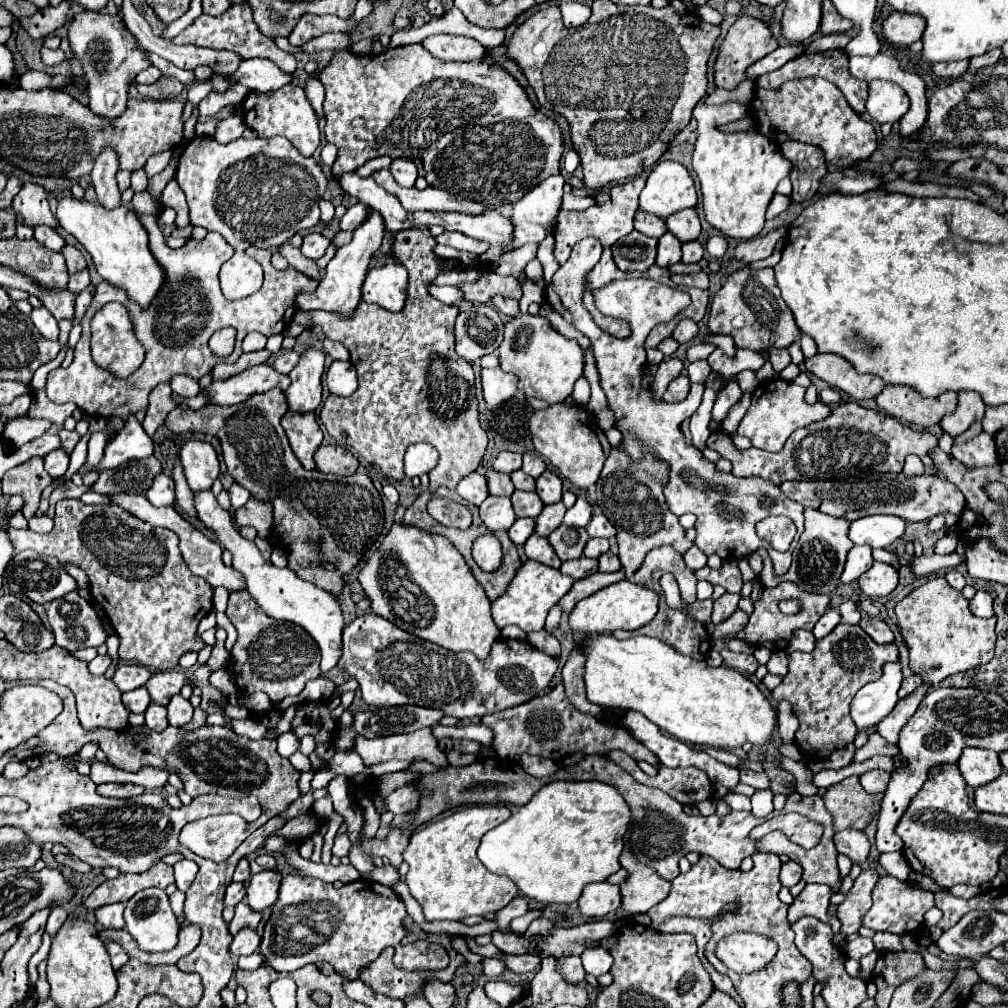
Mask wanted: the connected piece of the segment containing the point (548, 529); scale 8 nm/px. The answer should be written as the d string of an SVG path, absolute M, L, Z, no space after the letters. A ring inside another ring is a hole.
M563 502L545 506L543 512L541 512L541 514L537 516L537 520L535 520L535 534L537 534L537 536L549 536L555 528L561 526L563 514L565 514Z

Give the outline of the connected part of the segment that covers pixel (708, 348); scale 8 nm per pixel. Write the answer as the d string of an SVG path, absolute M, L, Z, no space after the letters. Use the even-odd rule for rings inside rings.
M711 342L695 344L695 346L691 346L691 348L687 350L687 360L689 360L689 362L695 362L695 360L699 360L699 358L707 358L713 350L717 350L717 346L711 344Z

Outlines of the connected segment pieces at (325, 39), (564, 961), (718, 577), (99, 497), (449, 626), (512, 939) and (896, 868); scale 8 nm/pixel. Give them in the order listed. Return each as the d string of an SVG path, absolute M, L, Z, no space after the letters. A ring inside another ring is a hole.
M341 32L339 34L321 34L301 46L301 50L307 54L319 52L319 50L341 50L341 48L349 48L349 38Z
M561 956L561 958L557 958L557 972L569 984L579 984L585 978L585 970L583 970L582 961L579 956Z
M725 560L719 570L709 570L709 566L703 566L701 570L695 572L695 576L699 580L707 580L711 584L721 584L727 592L741 592L741 588L743 588L741 572L739 572L735 560Z
M88 492L81 496L81 502L83 504L111 504L111 496L103 496L103 494Z
M395 522L387 538L383 540L381 548L373 552L367 564L359 570L359 582L365 594L371 598L371 610L375 614L387 618L401 630L415 634L423 640L429 640L433 644L439 644L451 652L467 650L473 652L479 660L485 660L485 656L489 656L493 642L497 642L497 638L501 636L501 630L493 622L491 602L485 590L473 578L469 566L465 564L457 548L443 536L413 526L405 526L403 522Z
M499 930L491 932L493 936L493 944L503 950L505 954L525 954L527 948L529 948L529 938L523 936L523 934L501 934Z
M887 852L887 854L881 854L879 856L879 866L887 874L891 874L891 876L895 876L899 880L907 880L907 874L911 872L911 868L909 868L903 852Z

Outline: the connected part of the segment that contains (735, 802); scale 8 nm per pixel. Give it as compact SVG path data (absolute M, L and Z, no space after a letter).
M729 792L729 794L725 794L725 796L717 796L715 800L717 800L717 802L725 802L733 811L751 811L750 797L737 794L737 792Z

